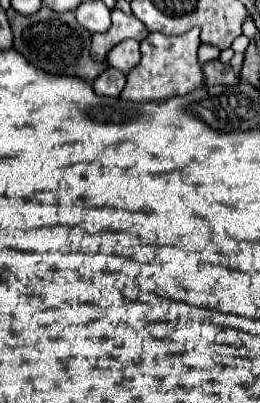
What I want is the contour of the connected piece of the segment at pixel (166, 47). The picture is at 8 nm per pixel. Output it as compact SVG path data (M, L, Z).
M197 28L181 36L165 36L159 32L151 32L145 40L141 40L141 62L127 74L127 84L121 92L121 98L133 102L163 100L169 96L187 94L203 86L203 70L197 60L197 48L201 44L199 34L201 32Z

